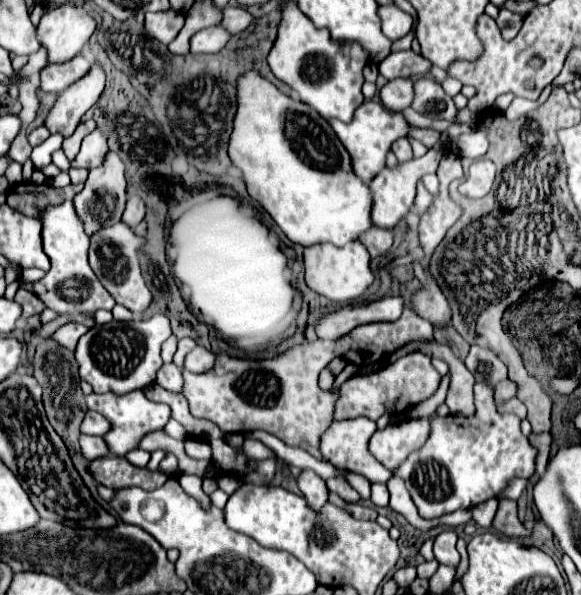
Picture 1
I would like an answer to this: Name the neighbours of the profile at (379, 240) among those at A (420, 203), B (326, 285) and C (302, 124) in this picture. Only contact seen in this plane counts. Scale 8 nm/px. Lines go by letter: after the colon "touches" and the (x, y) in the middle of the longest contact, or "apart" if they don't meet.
A: apart
B: touches (365, 248)
C: touches (366, 232)

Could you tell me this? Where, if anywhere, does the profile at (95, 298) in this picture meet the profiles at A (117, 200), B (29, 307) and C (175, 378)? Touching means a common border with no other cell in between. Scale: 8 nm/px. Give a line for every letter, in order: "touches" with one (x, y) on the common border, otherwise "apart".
A: touches (80, 217)
B: touches (41, 300)
C: apart

